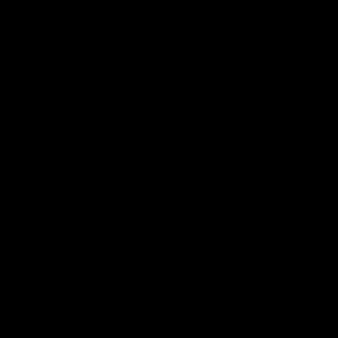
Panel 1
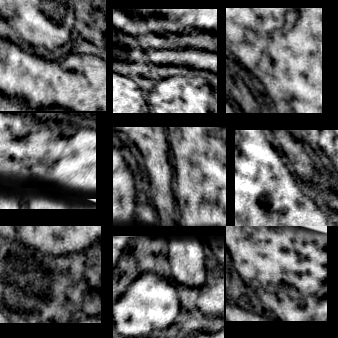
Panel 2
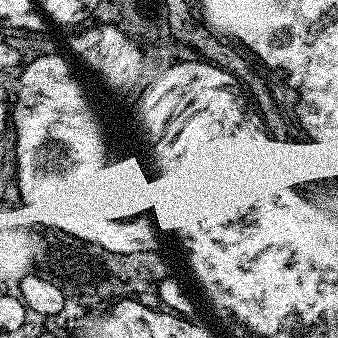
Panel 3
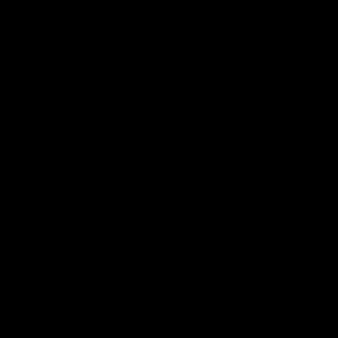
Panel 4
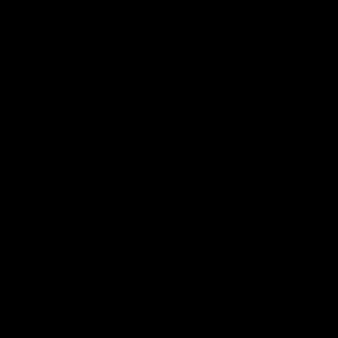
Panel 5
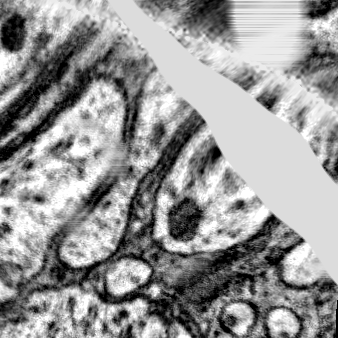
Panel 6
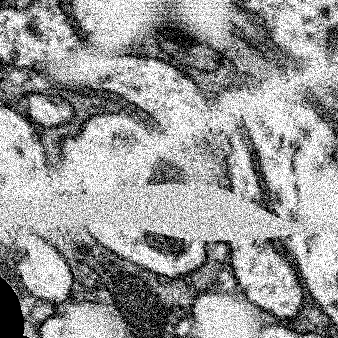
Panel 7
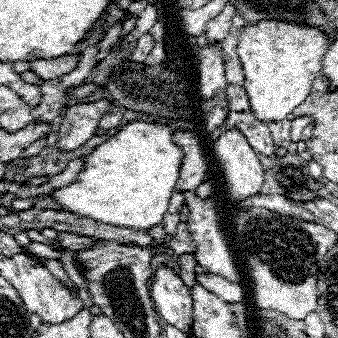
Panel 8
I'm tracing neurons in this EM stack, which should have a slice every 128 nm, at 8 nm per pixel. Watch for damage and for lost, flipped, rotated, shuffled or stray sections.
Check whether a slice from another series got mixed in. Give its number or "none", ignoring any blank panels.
8

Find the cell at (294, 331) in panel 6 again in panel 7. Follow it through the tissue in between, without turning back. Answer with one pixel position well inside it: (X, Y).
(59, 333)

